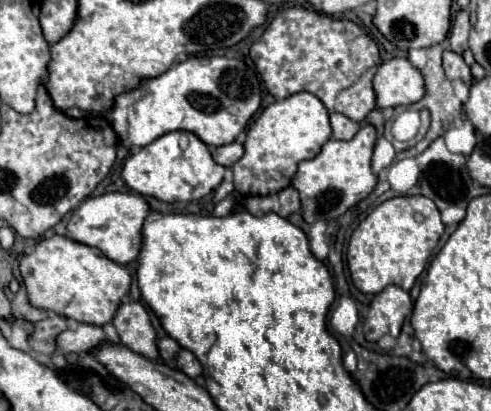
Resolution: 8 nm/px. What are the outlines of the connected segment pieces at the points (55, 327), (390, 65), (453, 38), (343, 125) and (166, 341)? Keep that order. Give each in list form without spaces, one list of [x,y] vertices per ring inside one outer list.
[[[49,316],[45,320],[39,320],[35,324],[35,332],[29,336],[29,346],[33,352],[39,352],[39,354],[45,354],[49,356],[53,352],[53,342],[55,342],[55,336],[59,332],[63,332],[67,328],[67,320],[63,316]]]
[[[391,58],[383,62],[373,76],[373,90],[377,108],[409,106],[423,98],[423,76],[405,58]]]
[[[457,10],[457,16],[453,20],[451,32],[449,32],[449,44],[451,50],[457,54],[463,54],[467,50],[467,38],[469,38],[469,12],[467,10]]]
[[[329,114],[331,118],[331,128],[333,128],[333,138],[337,140],[351,140],[355,132],[359,130],[359,122],[343,116],[343,114]]]
[[[171,336],[161,338],[161,340],[157,342],[157,346],[159,346],[159,356],[161,356],[163,360],[171,360],[171,358],[175,358],[177,352],[179,352],[179,344],[177,344]]]

